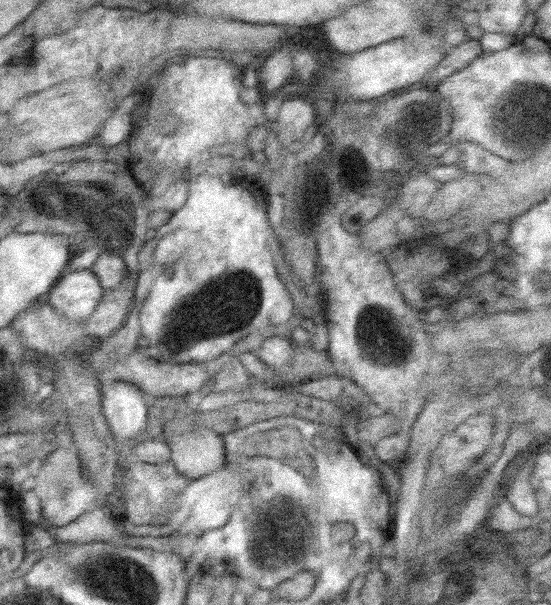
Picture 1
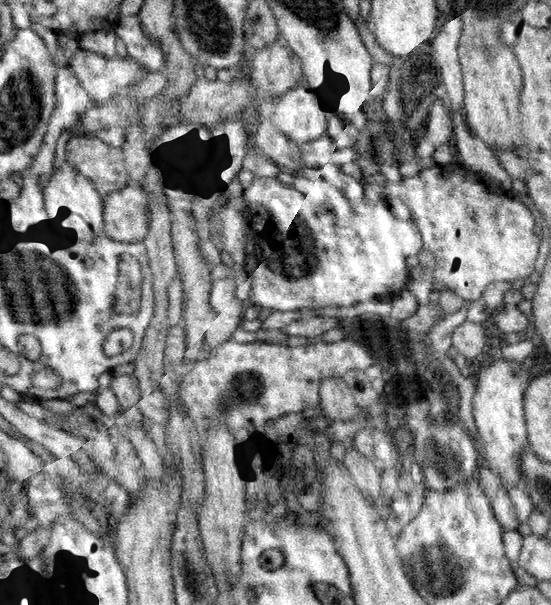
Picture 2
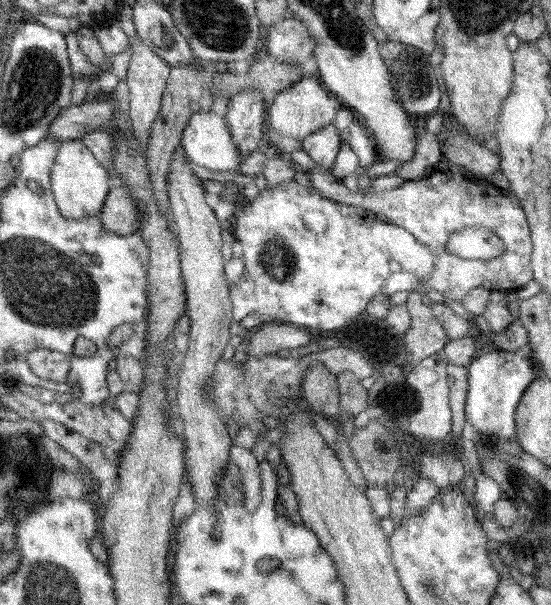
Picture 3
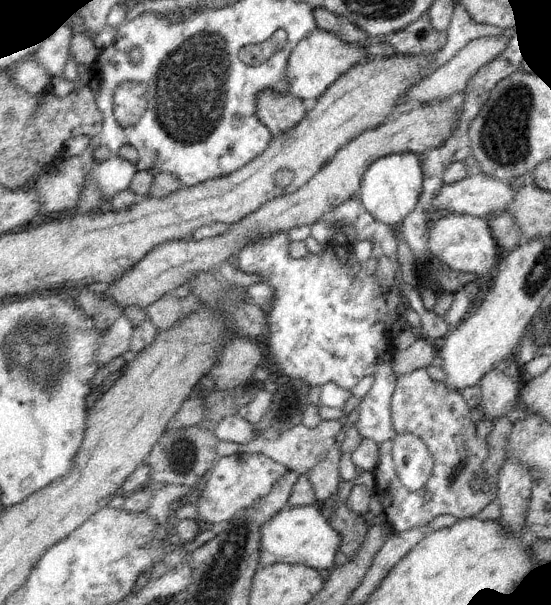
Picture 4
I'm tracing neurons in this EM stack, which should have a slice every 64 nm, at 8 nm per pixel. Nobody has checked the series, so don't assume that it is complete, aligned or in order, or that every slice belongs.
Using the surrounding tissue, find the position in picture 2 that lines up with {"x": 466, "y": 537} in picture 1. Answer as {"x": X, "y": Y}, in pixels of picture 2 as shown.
{"x": 9, "y": 469}

